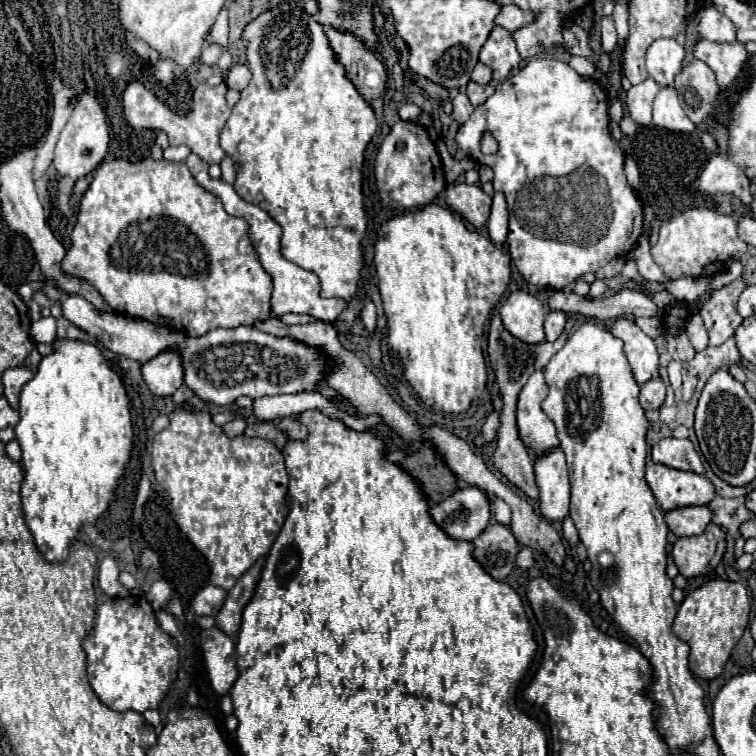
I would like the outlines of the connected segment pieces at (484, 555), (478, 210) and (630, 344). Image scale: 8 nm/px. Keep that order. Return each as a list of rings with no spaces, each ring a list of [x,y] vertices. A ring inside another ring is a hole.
[[[492,524],[480,536],[476,536],[472,544],[474,560],[494,580],[504,580],[512,572],[518,554],[518,542],[514,534],[508,530],[508,526]]]
[[[456,182],[446,188],[446,204],[450,210],[466,218],[474,228],[482,228],[490,216],[492,198],[482,192],[480,186]]]
[[[616,318],[610,332],[624,342],[624,354],[630,362],[634,380],[638,384],[650,380],[658,372],[658,352],[654,340],[646,336],[630,318]]]

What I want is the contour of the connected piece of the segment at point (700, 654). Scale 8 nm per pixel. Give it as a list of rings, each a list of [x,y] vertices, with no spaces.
[[[716,578],[692,590],[684,598],[684,602],[678,606],[672,632],[690,646],[690,670],[694,676],[702,680],[712,680],[722,674],[734,644],[740,640],[744,628],[748,626],[748,614],[750,604],[746,588],[740,582]]]

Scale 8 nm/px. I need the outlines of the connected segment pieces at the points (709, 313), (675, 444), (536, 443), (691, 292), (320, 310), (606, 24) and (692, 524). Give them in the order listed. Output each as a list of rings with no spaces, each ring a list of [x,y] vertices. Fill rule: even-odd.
[[[736,278],[720,290],[712,290],[710,298],[702,304],[700,314],[710,334],[710,346],[724,344],[742,324],[742,316],[736,312],[736,300],[740,298],[740,292],[744,288],[744,278]]]
[[[662,438],[652,446],[652,462],[676,470],[692,470],[696,474],[704,474],[704,466],[690,440]]]
[[[536,370],[518,396],[518,430],[522,442],[532,452],[546,452],[558,446],[556,428],[540,408],[546,394],[548,386],[544,380],[544,372]]]
[[[680,278],[680,280],[670,282],[666,286],[666,290],[670,294],[674,294],[674,298],[678,298],[678,300],[698,304],[702,300],[702,296],[710,290],[710,280],[708,278]]]
[[[190,154],[188,156],[186,166],[192,172],[194,180],[206,192],[212,192],[214,196],[218,196],[222,200],[222,206],[224,206],[224,210],[228,214],[238,216],[238,218],[242,218],[242,220],[248,222],[248,232],[246,232],[248,234],[248,240],[254,246],[254,250],[256,250],[256,254],[260,258],[262,268],[272,276],[272,282],[274,282],[274,290],[272,290],[272,298],[270,298],[270,310],[274,314],[278,314],[278,316],[292,312],[292,314],[308,314],[308,316],[314,316],[320,322],[334,322],[340,316],[340,312],[346,308],[346,304],[342,300],[338,300],[338,298],[330,298],[330,300],[328,298],[320,298],[318,296],[318,292],[320,292],[318,276],[314,272],[308,272],[308,270],[304,270],[304,268],[300,268],[300,266],[296,266],[296,264],[292,264],[292,262],[288,262],[288,260],[282,258],[282,254],[280,254],[280,234],[282,234],[280,232],[280,226],[264,210],[260,210],[258,206],[244,202],[234,192],[232,184],[228,184],[224,180],[210,178],[208,176],[208,164],[204,160],[200,160],[196,154]]]
[[[604,18],[602,20],[602,50],[610,54],[616,46],[618,46],[618,34],[616,34],[614,22],[612,18]]]
[[[708,506],[676,508],[666,512],[664,520],[676,536],[700,536],[712,520],[712,510]]]

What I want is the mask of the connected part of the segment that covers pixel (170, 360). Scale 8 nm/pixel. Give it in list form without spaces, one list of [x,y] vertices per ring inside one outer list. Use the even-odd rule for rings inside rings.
[[[166,348],[146,364],[142,364],[142,378],[156,396],[170,396],[184,384],[182,356],[176,348]]]

